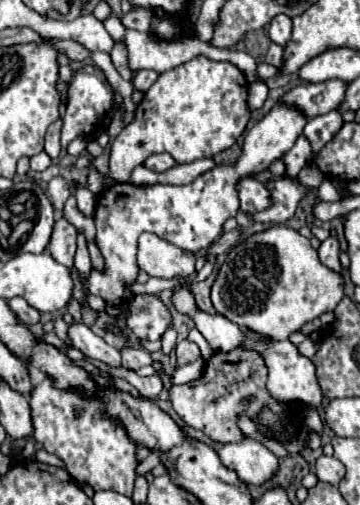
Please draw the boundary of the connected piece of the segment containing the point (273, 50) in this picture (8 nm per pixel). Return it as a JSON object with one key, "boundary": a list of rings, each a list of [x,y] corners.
{"boundary":[[[271,43],[269,51],[267,51],[267,55],[265,55],[265,63],[279,67],[281,61],[283,61],[283,47],[277,45],[277,43]]]}

